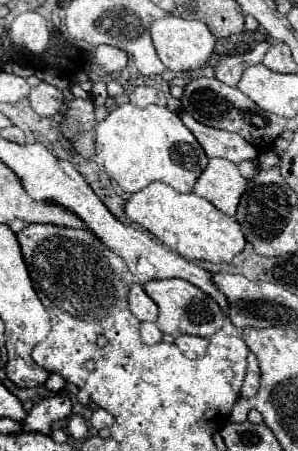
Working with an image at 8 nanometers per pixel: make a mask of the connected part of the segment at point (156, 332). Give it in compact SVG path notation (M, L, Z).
M142 323L140 325L140 337L144 343L154 345L162 341L162 331L156 327L156 323Z

